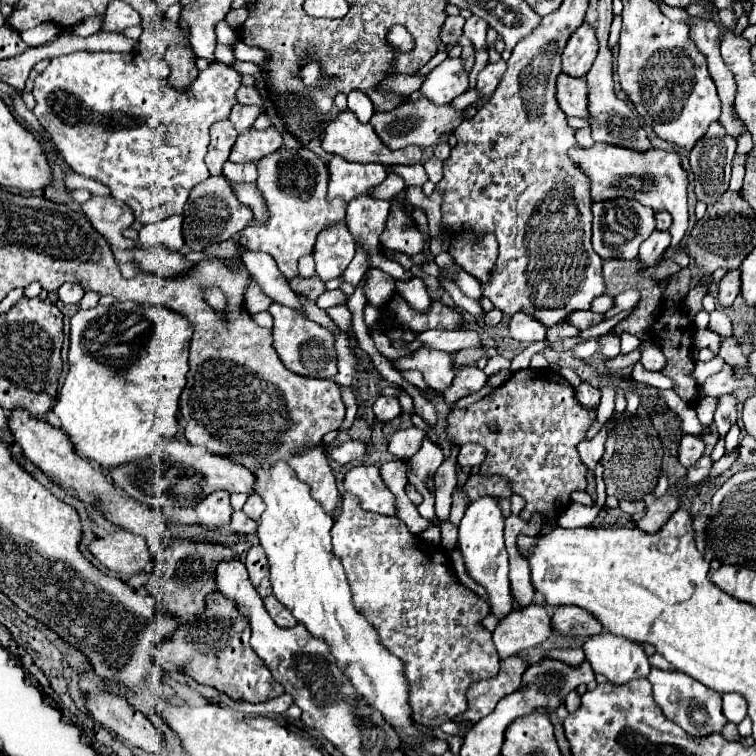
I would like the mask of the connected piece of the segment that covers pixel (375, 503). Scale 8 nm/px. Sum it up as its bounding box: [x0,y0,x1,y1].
[344,466,396,516]

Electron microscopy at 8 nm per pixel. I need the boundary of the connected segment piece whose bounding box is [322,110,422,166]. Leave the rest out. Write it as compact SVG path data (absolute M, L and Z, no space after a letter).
M350 110L340 112L338 118L324 128L322 148L330 154L344 156L344 160L348 160L348 162L380 162L384 166L396 166L396 164L412 166L412 164L418 164L420 158L422 158L422 150L418 146L408 146L408 148L402 148L402 150L390 150L374 134L374 128L370 124L360 124Z

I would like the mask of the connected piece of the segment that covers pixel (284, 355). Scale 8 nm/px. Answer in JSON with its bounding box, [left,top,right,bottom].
[270,302,338,380]

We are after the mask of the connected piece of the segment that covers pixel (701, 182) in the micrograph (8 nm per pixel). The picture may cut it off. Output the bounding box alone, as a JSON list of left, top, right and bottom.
[690,122,736,204]

